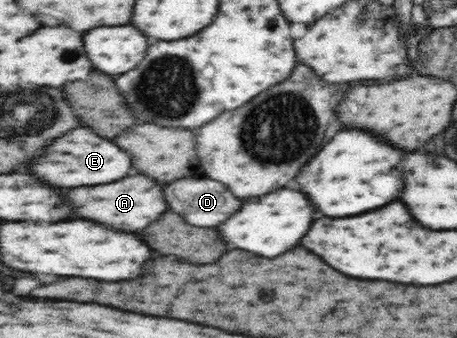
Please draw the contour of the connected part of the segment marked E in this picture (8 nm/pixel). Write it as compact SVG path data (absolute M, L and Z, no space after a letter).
M80 127L66 137L58 139L50 149L48 157L38 161L32 169L34 175L40 179L56 185L56 187L94 187L94 185L106 185L110 181L120 181L122 177L130 175L130 153L122 151L114 141L108 141L104 137L98 137L92 129Z

